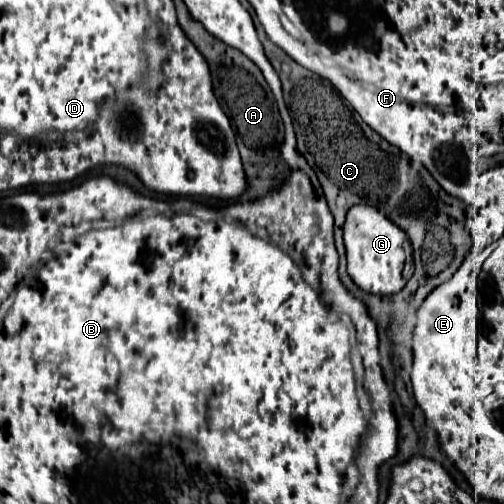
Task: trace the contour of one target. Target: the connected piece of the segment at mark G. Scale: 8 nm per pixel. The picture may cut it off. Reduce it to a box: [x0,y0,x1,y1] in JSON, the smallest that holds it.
[343,206,409,296]

